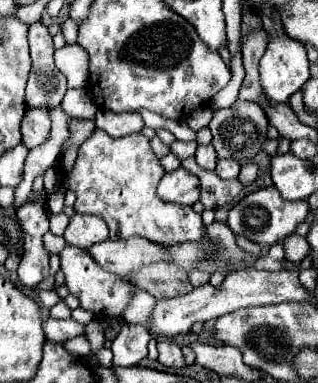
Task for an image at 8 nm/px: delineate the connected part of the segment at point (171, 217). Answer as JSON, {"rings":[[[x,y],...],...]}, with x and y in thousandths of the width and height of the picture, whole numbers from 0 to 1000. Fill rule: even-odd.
{"rings":[[[299,339],[252,381],[217,454],[220,473],[198,486],[239,509],[236,554],[311,564],[336,580],[349,627],[437,616],[513,642],[638,627],[638,580],[632,564],[607,554],[607,543],[563,543],[494,517],[487,496],[513,454],[519,444],[481,402],[469,360],[456,360],[450,350],[355,366],[349,355],[336,355],[336,345]]]}

